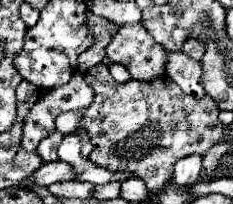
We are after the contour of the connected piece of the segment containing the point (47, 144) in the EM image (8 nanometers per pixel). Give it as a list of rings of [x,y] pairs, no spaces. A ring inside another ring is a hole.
[[[55,131],[51,133],[47,139],[43,139],[37,147],[37,155],[43,159],[43,163],[51,163],[51,161],[59,161],[59,155],[57,155],[57,147],[59,147],[59,141],[63,139],[63,133]]]

